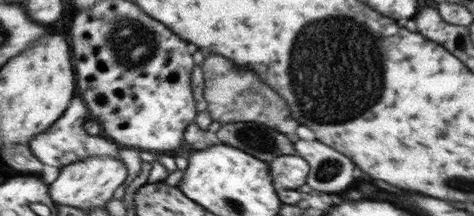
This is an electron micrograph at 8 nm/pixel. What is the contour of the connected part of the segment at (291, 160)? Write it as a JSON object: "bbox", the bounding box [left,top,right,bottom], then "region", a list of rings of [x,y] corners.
{"bbox":[270,155,310,189],"region":[[[284,155],[278,157],[276,161],[270,163],[272,165],[272,175],[276,183],[282,183],[288,189],[298,189],[306,183],[308,173],[310,173],[310,165],[306,159],[298,157],[298,155]]]}

